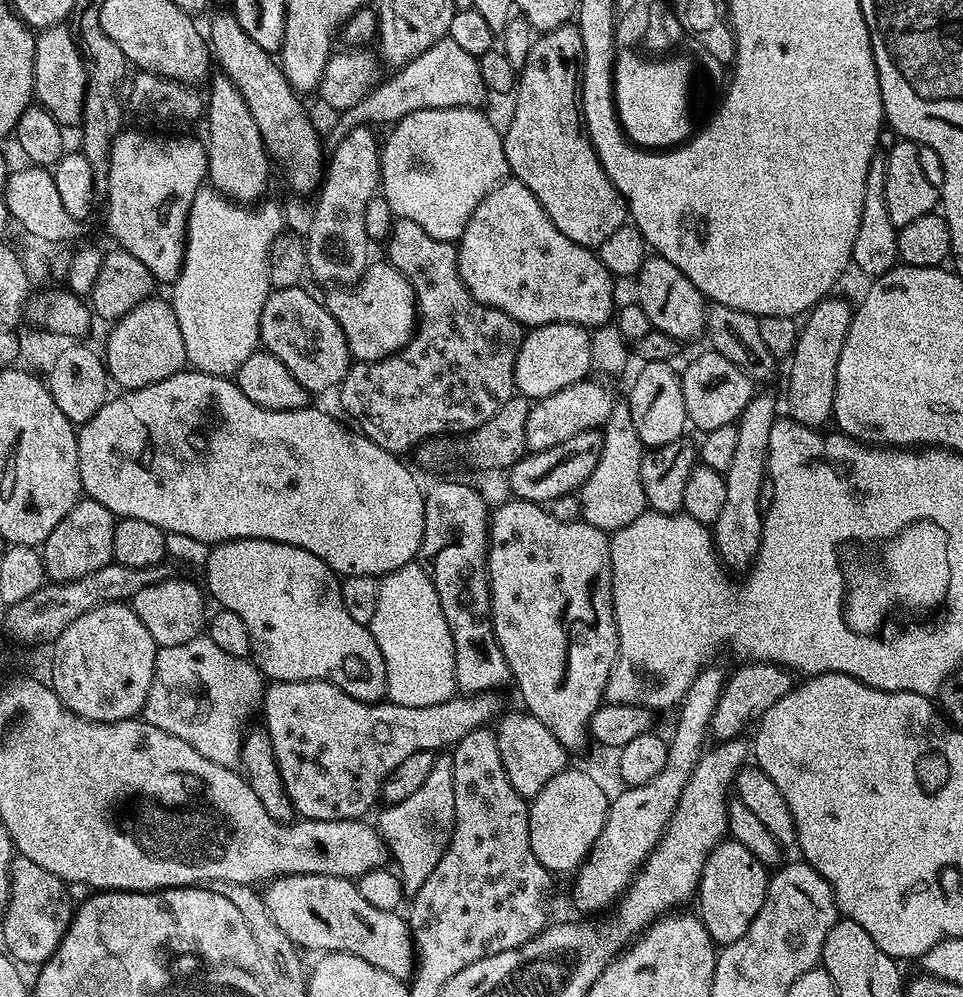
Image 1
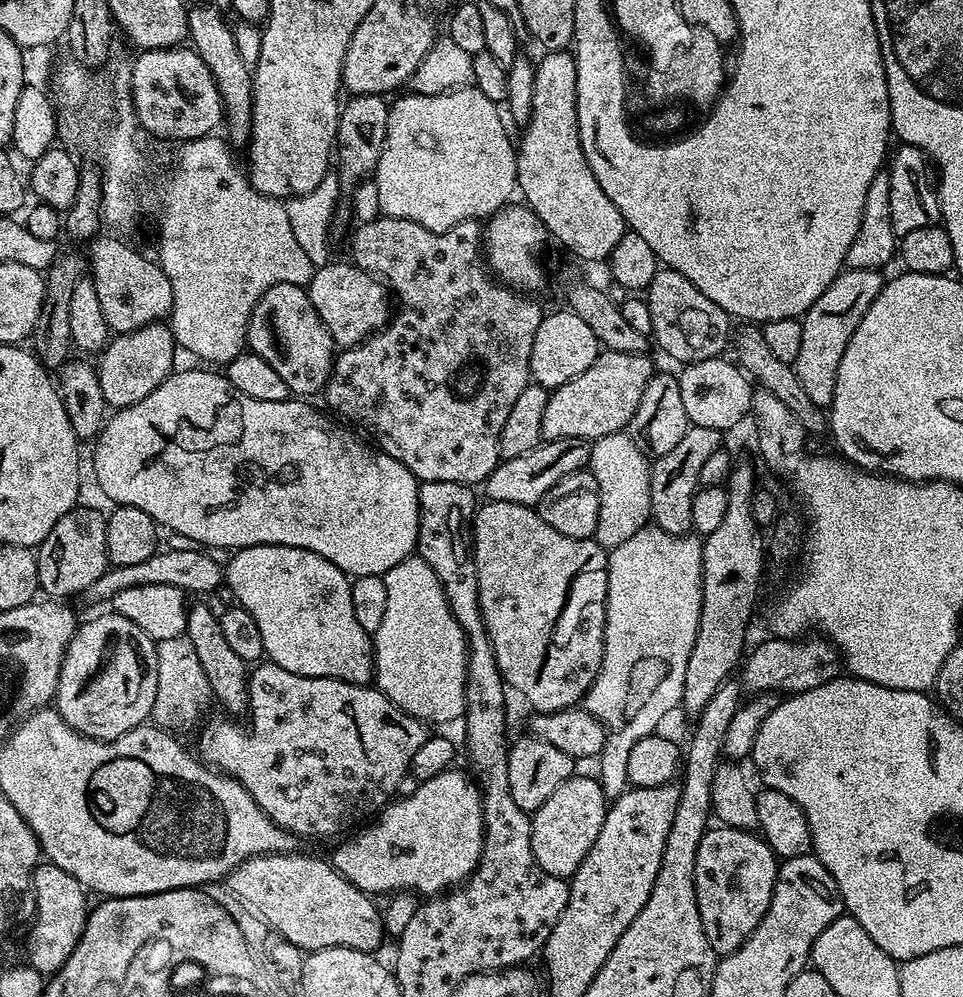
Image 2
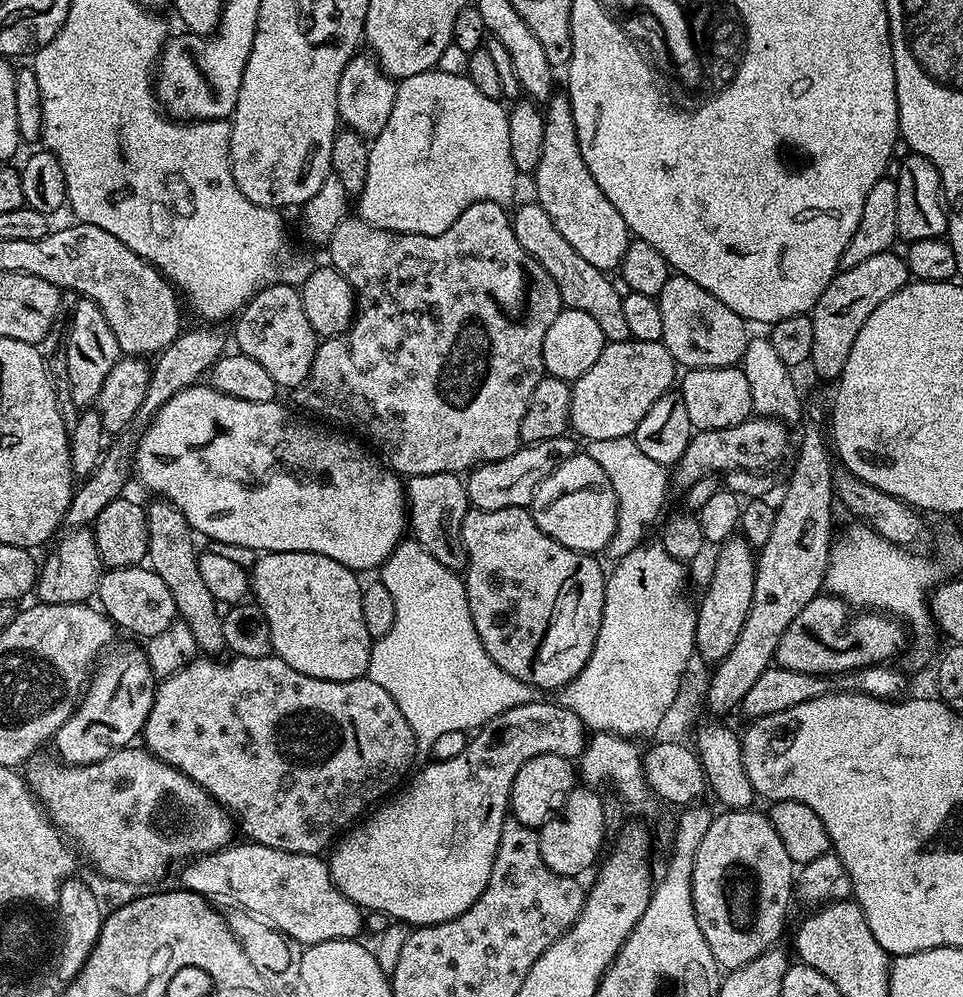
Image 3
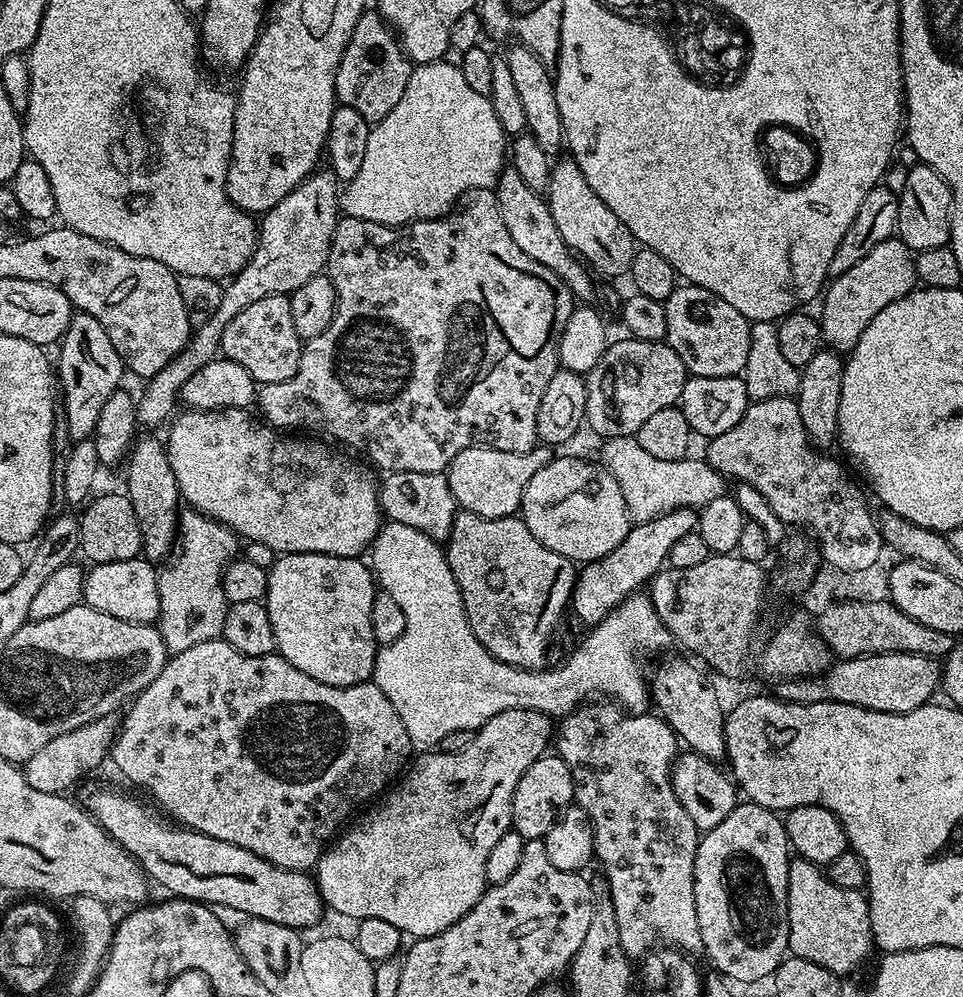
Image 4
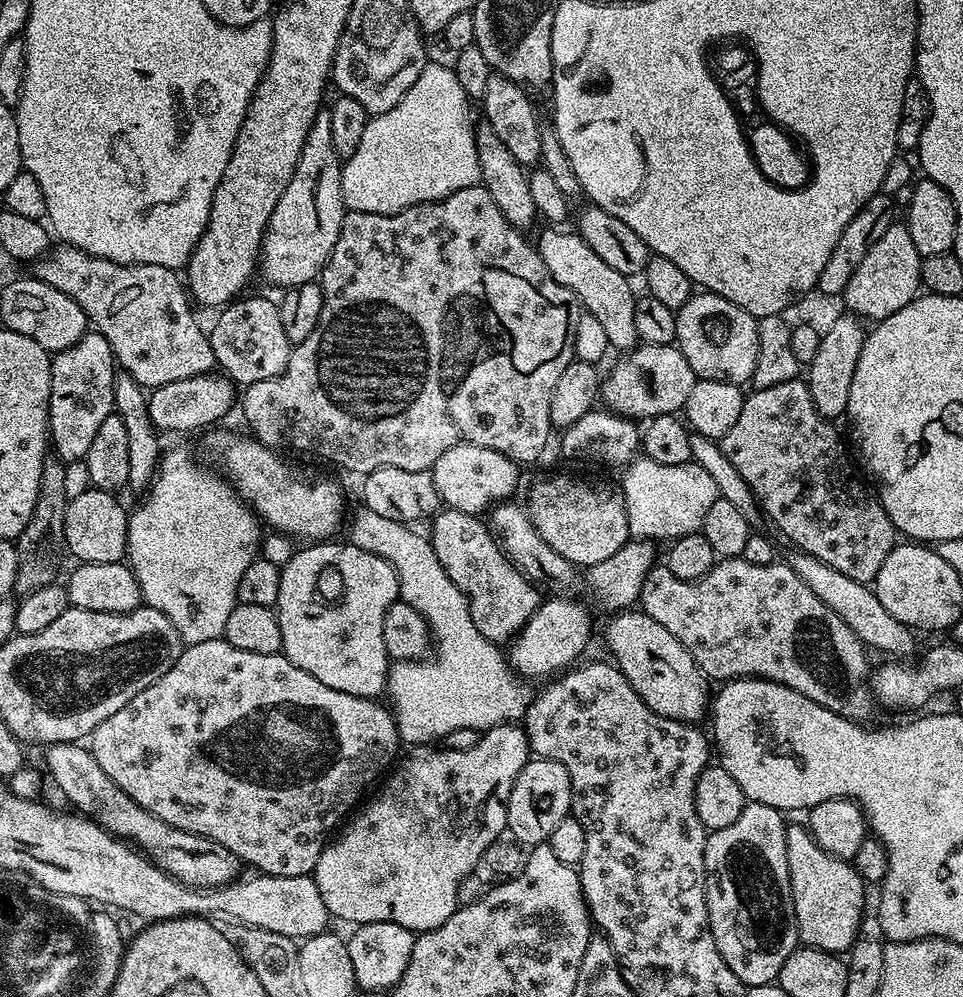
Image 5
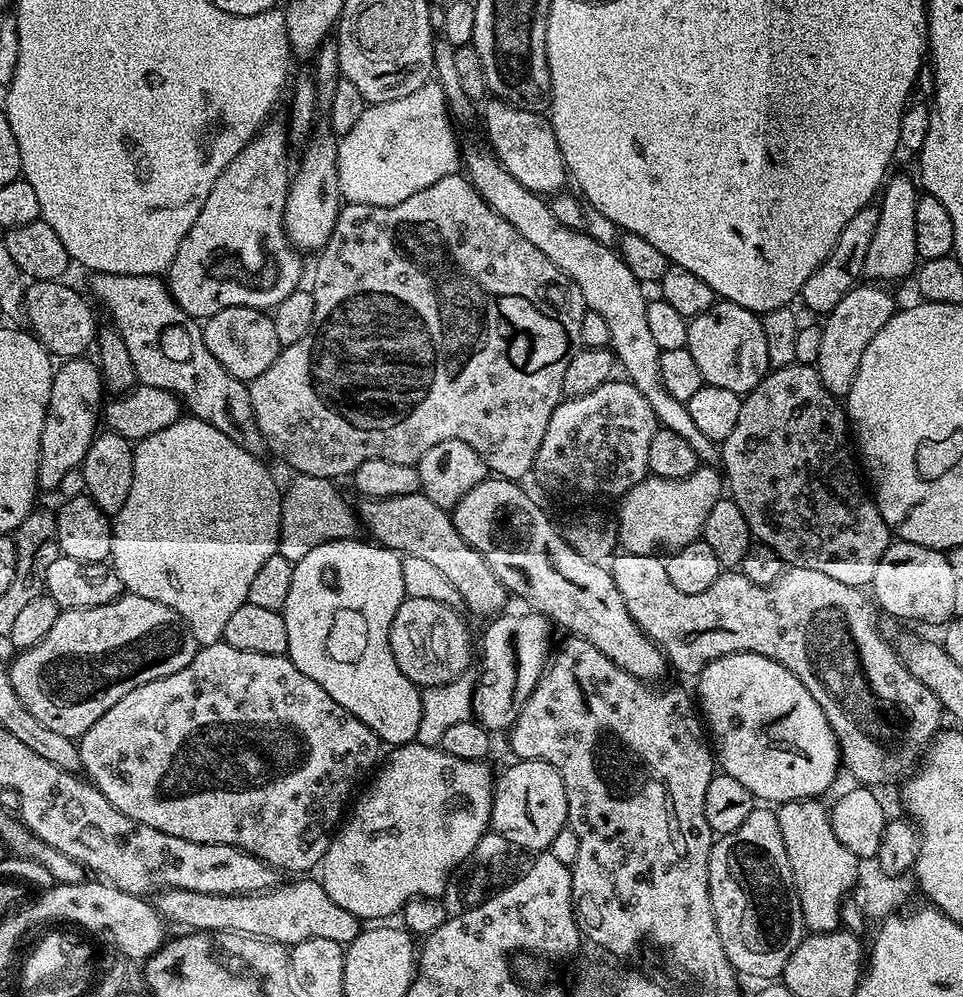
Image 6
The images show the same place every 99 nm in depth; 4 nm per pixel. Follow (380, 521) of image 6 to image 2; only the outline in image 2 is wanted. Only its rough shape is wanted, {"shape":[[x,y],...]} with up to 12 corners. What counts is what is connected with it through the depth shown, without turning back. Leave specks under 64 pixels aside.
{"shape":[[535,507],[472,517],[505,685],[575,708],[604,657],[608,558]]}

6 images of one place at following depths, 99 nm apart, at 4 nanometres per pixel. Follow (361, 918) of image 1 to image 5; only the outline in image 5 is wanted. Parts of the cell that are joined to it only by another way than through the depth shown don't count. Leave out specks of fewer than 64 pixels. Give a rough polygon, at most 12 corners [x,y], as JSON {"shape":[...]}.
{"shape":[[80,742],[44,764],[75,811],[190,888],[241,875],[226,846],[142,810]]}

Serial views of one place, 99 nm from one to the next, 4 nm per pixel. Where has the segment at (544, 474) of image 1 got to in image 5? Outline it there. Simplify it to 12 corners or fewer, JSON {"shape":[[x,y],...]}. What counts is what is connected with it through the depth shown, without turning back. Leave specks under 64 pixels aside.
{"shape":[[477,444],[430,471],[441,505],[475,516],[511,501],[522,468]]}

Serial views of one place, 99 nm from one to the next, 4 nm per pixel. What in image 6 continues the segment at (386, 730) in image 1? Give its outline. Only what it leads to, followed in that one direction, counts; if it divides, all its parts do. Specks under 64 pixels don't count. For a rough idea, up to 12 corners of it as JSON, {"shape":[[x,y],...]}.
{"shape":[[203,645],[79,737],[122,814],[284,874],[382,741],[287,655]]}

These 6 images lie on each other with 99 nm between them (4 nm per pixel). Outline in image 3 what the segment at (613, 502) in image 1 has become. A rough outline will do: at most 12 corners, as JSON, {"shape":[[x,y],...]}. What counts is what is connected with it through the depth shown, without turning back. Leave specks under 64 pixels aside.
{"shape":[[632,436],[589,440],[618,502],[606,552],[645,543],[670,493],[665,465]]}

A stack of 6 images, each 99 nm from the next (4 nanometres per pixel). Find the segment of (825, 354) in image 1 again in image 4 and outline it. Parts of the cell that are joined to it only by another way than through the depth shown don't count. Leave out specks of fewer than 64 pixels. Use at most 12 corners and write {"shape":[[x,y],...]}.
{"shape":[[874,246],[827,285],[824,344],[852,352],[874,314],[913,291],[915,255]]}

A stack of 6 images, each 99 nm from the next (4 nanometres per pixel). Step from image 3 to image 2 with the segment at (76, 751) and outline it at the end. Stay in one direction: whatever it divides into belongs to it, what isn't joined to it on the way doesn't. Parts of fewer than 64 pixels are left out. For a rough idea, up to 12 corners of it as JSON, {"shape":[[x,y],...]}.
{"shape":[[106,612],[77,627],[54,706],[116,740],[157,697],[157,643]]}

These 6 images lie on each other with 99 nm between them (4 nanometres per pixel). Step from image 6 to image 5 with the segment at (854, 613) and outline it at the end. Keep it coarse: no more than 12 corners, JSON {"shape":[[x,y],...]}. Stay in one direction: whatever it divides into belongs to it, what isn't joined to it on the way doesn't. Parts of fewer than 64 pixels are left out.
{"shape":[[786,562],[657,566],[638,604],[709,681],[857,722],[866,646]]}

